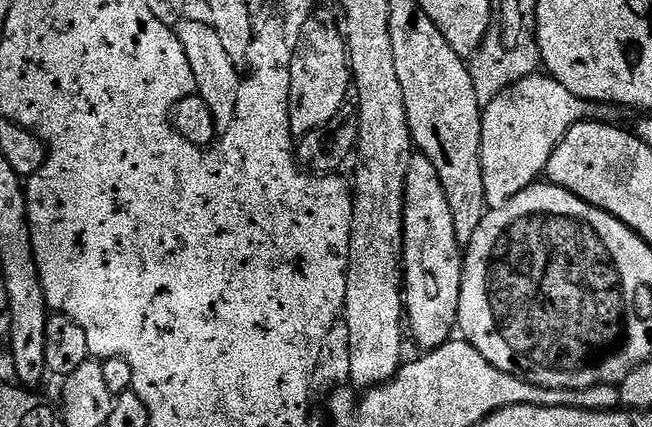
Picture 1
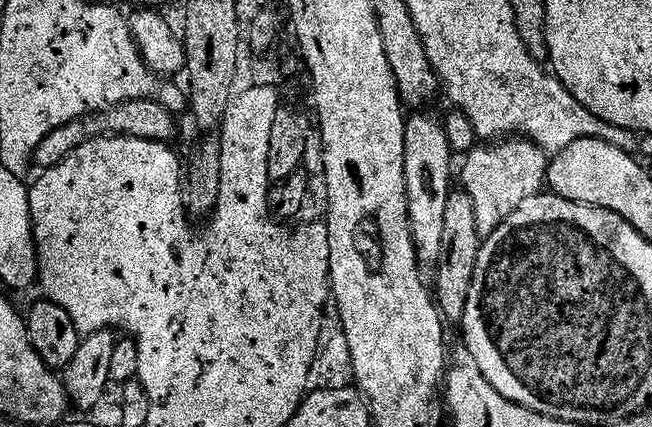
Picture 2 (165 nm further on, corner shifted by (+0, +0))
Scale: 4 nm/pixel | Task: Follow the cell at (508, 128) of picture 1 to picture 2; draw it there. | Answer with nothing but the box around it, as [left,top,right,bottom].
[460,138,549,240]

